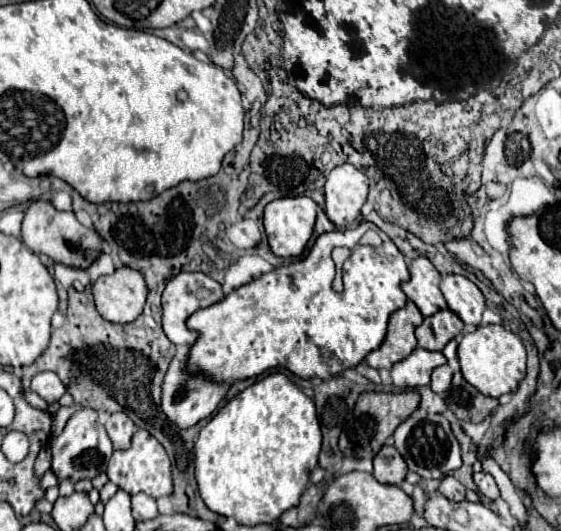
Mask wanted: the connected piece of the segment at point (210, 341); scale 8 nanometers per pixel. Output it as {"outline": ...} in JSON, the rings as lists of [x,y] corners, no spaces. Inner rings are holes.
{"outline":[[[363,221],[357,229],[323,233],[315,239],[313,247],[303,259],[275,267],[269,273],[263,273],[253,281],[233,289],[221,301],[193,313],[187,319],[187,327],[197,333],[197,339],[187,351],[185,371],[189,375],[205,375],[209,381],[219,385],[231,385],[235,381],[255,377],[273,367],[285,367],[301,379],[335,377],[349,367],[357,367],[367,357],[367,353],[375,351],[381,345],[387,333],[389,315],[395,309],[403,307],[407,301],[405,293],[401,291],[401,281],[407,279],[409,271],[401,251],[377,225]],[[369,229],[381,237],[383,243],[379,247],[361,245],[361,237]],[[335,245],[347,245],[353,249],[351,257],[341,265],[343,293],[339,295],[331,291],[331,281],[335,277],[335,261],[331,257],[331,251]]]}

